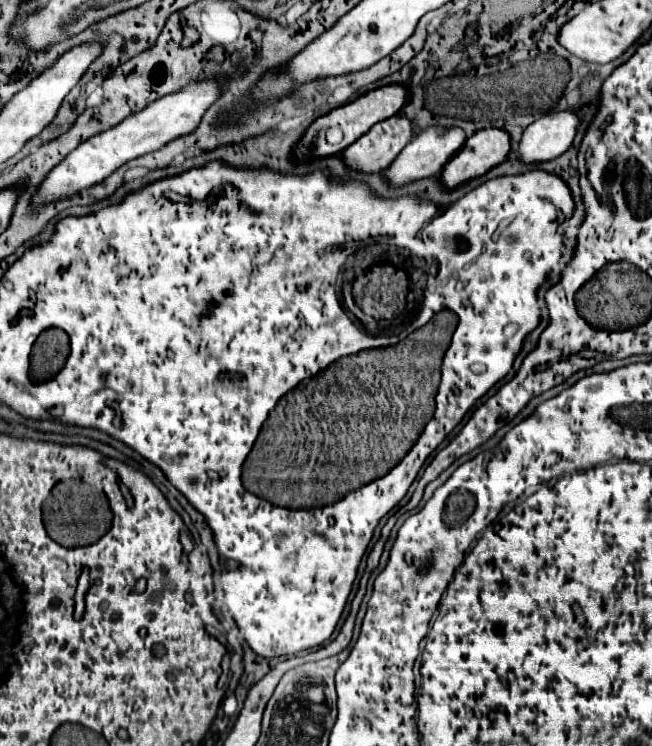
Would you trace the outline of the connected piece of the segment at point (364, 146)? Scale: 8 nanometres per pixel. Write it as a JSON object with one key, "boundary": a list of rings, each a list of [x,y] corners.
{"boundary":[[[404,115],[384,119],[344,151],[344,161],[364,173],[384,171],[412,137],[412,119]]]}

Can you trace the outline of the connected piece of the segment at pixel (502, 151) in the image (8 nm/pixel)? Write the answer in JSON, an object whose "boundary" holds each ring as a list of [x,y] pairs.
{"boundary":[[[482,129],[466,139],[464,147],[442,169],[442,181],[448,189],[484,175],[488,169],[504,163],[512,151],[510,135],[504,129]]]}

